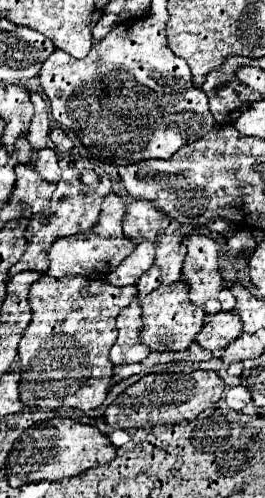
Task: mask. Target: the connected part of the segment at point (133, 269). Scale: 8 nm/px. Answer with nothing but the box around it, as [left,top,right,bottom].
[106,242,156,286]

